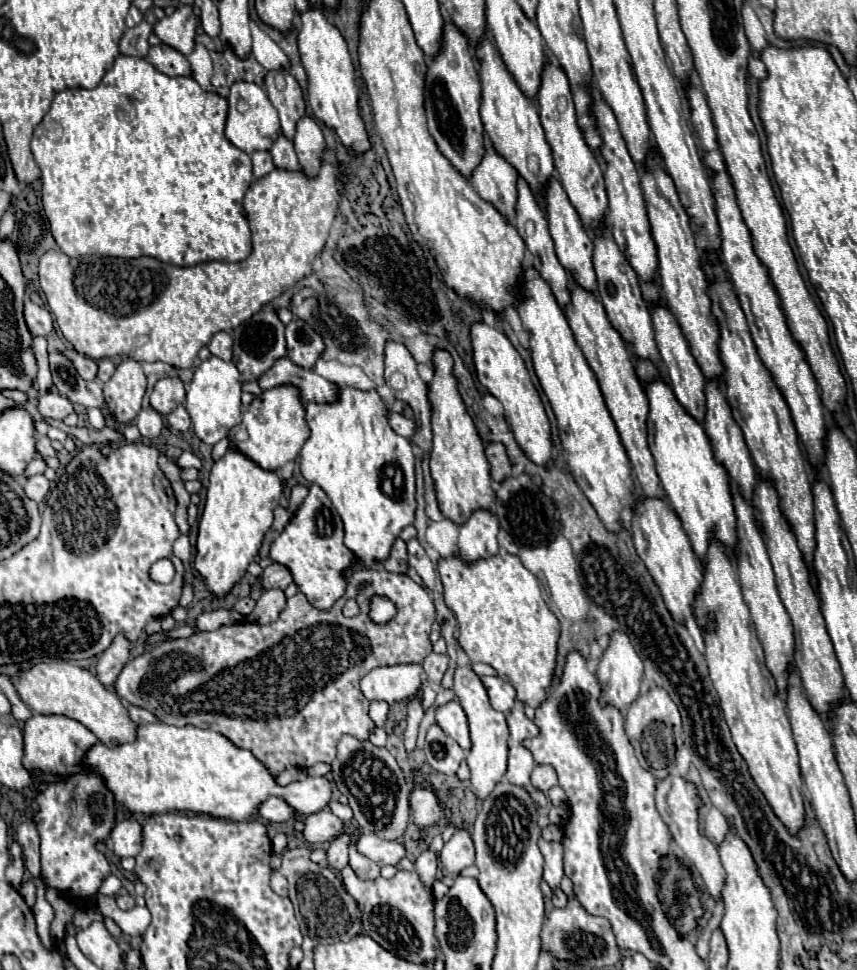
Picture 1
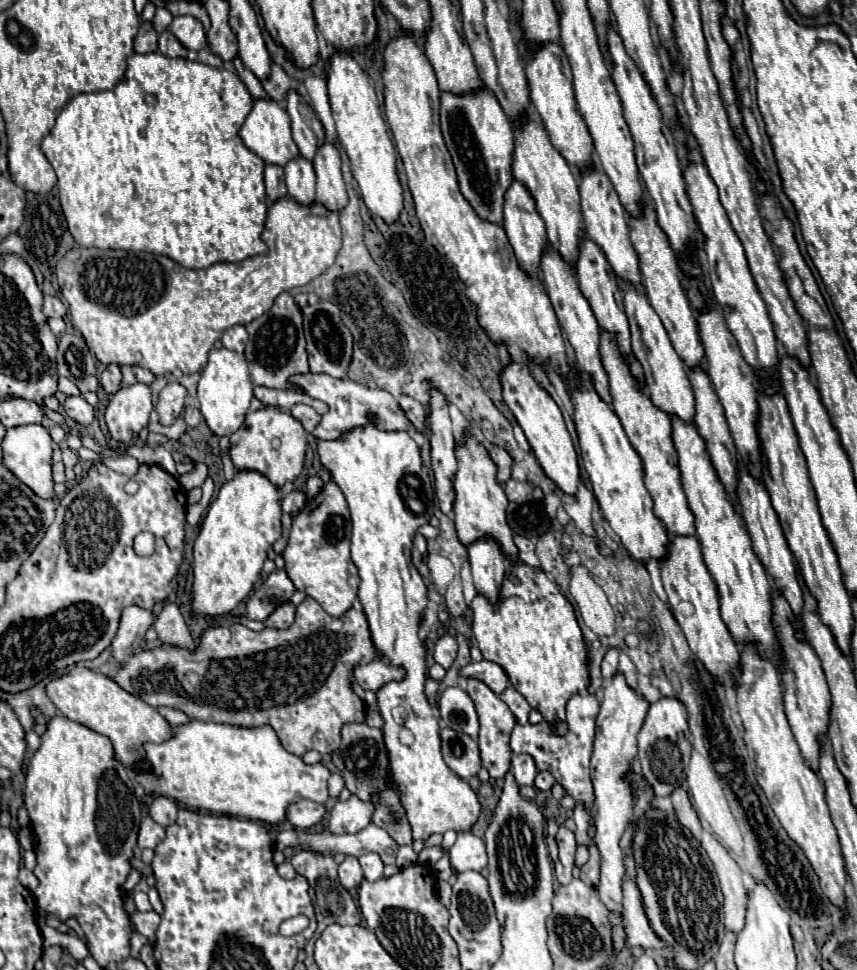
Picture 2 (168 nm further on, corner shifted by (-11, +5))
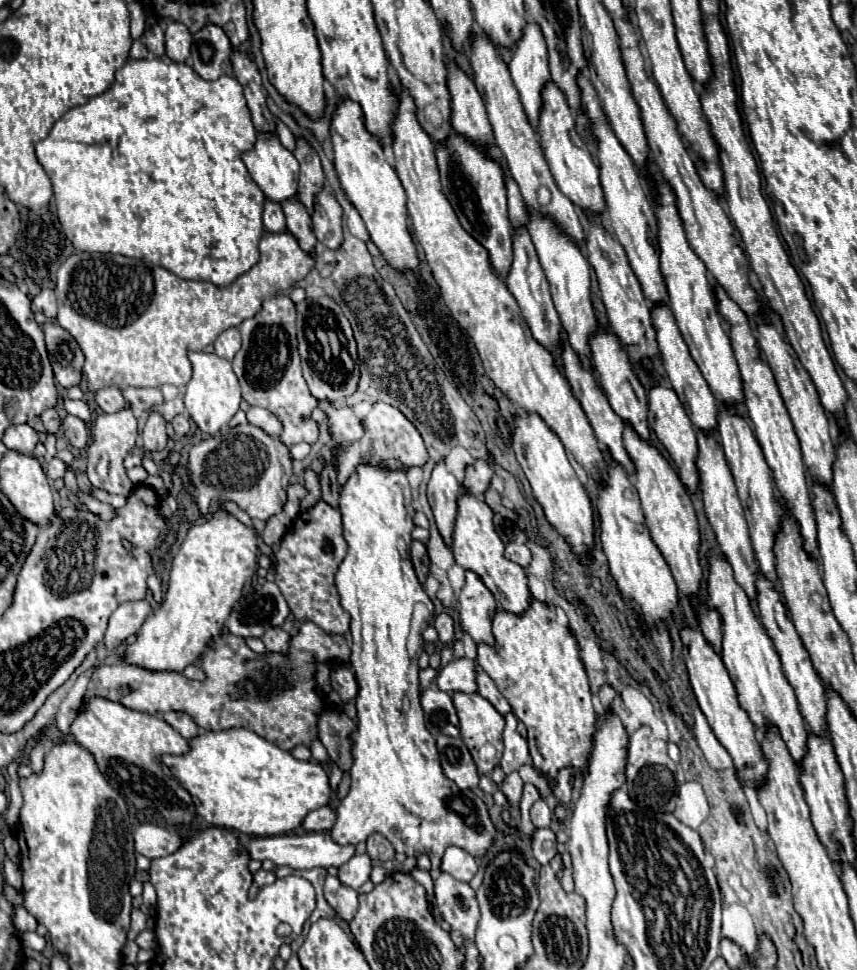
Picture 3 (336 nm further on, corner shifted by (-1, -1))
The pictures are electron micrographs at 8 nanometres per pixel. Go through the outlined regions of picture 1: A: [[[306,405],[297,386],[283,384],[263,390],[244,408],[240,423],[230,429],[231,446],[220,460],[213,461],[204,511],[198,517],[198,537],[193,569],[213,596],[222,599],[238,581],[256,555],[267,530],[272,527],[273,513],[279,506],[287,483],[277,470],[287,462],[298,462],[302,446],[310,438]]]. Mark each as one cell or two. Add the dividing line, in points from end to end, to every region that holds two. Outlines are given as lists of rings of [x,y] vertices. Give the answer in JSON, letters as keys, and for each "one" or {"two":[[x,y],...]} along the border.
{"A":{"two":[[231,445],[235,445],[263,468],[276,471]]}}

